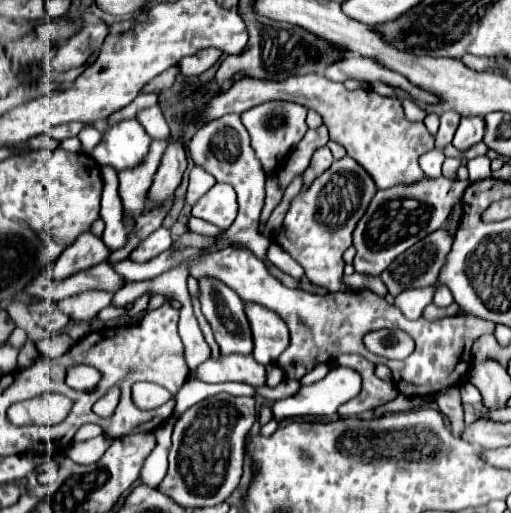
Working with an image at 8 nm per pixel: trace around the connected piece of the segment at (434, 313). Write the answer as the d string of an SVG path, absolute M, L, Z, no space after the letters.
M427 305L425 307L425 311L423 311L423 317L427 317L427 319L441 319L441 317L445 317L445 315L457 315L457 305L449 305L449 307L437 307L437 305Z

